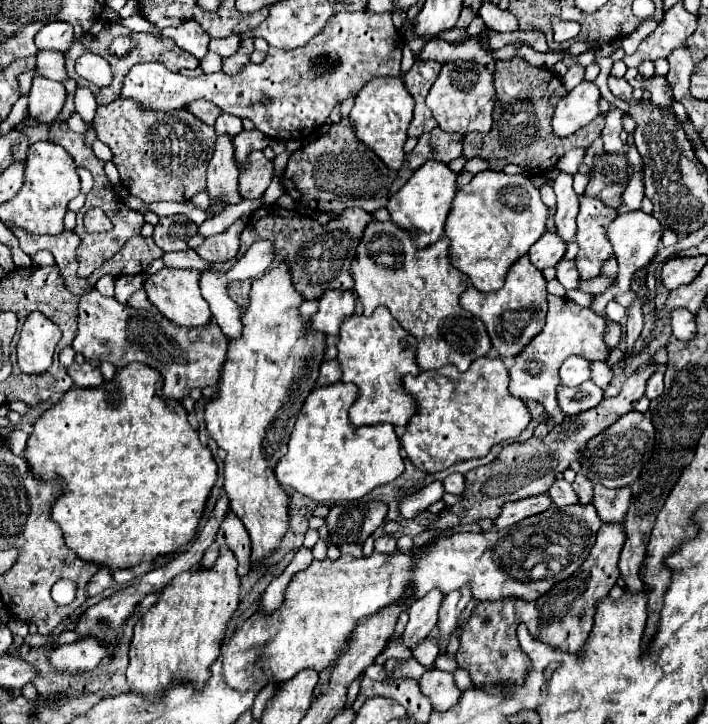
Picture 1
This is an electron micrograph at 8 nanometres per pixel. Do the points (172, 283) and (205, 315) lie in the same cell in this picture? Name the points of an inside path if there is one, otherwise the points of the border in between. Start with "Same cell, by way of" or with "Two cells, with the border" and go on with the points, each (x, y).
Same cell, by way of (187, 297)

